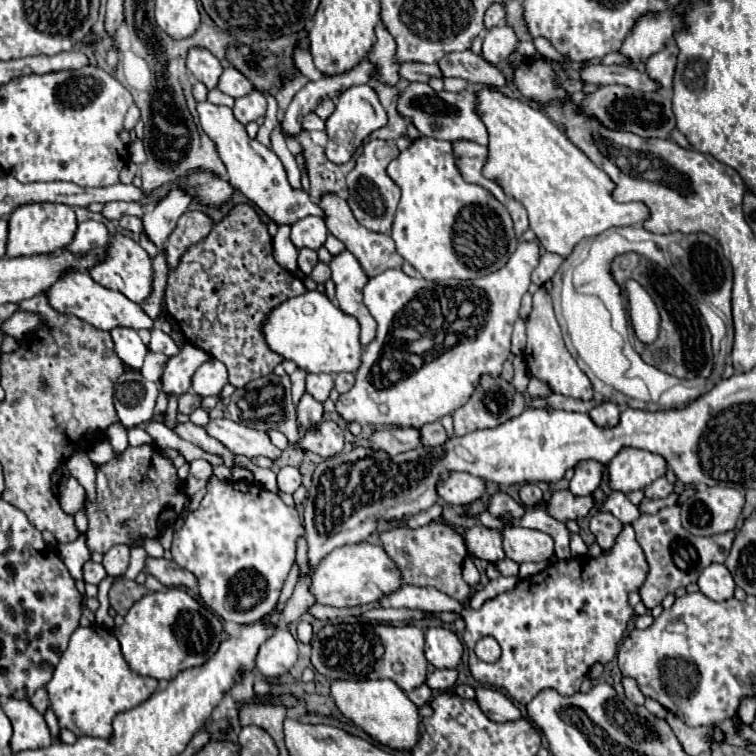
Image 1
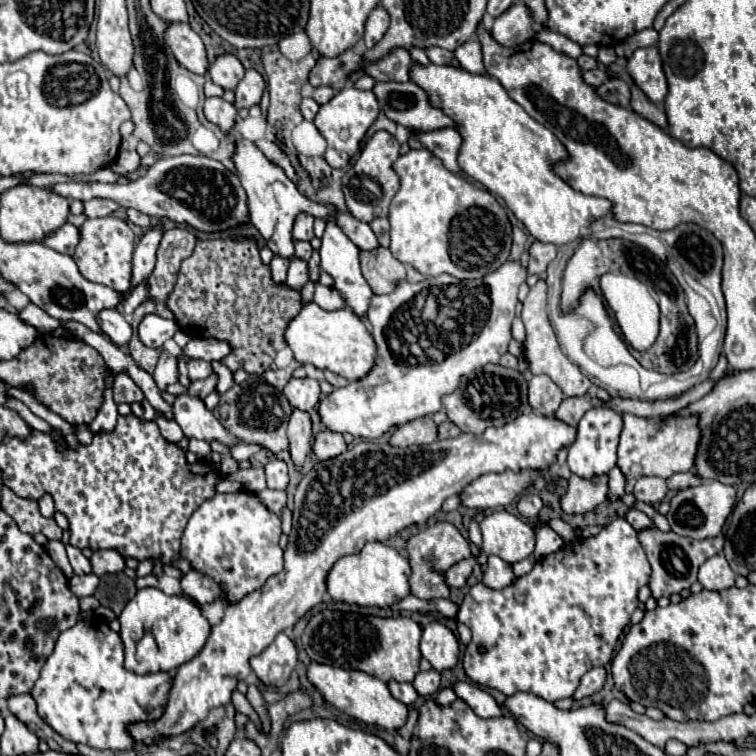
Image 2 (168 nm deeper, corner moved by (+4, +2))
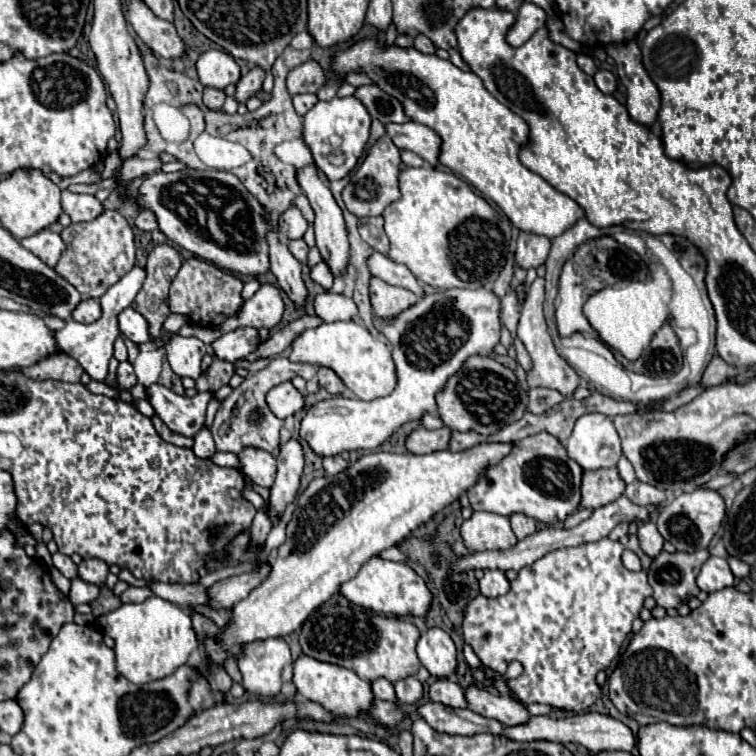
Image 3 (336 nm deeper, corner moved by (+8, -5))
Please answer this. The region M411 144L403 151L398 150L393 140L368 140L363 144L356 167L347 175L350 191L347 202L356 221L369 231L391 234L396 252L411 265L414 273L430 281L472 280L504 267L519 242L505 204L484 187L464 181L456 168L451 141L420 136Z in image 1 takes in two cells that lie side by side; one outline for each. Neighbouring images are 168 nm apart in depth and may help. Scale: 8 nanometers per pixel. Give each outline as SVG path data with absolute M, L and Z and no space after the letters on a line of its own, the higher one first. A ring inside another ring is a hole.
M420 136L411 144L387 167L388 176L401 190L391 227L396 252L411 265L414 273L420 273L424 279L430 281L472 280L504 267L519 242L505 204L500 203L484 187L464 181L456 168L451 141Z
M376 139L363 144L362 154L356 159L356 167L347 175L347 189L350 191L348 205L354 218L369 231L391 234L395 211L401 198L401 190L388 176L387 167L400 152L396 141Z

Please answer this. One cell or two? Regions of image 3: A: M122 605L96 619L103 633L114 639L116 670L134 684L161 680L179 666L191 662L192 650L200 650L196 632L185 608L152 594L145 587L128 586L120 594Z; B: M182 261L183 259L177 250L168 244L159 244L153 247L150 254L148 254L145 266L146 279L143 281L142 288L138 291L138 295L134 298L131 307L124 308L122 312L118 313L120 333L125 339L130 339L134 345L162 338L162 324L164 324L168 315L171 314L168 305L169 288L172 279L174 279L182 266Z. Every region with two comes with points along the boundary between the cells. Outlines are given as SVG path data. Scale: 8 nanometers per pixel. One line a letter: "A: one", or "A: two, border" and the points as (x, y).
A: two, border (153, 595), (146, 597), (142, 601), (123, 603)
B: two, border (130, 307), (133, 307), (145, 319), (148, 333), (152, 340)

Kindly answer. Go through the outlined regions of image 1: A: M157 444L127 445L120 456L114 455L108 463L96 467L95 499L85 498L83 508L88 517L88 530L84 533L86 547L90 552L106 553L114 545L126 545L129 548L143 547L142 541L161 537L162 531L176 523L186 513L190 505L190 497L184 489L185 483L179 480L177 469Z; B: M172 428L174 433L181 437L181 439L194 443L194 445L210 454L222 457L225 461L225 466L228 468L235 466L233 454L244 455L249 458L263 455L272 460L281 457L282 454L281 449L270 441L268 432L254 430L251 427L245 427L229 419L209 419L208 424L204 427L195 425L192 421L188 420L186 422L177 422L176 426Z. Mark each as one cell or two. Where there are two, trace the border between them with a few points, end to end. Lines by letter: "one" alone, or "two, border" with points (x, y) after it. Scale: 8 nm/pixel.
A: one
B: two, border (202, 428), (217, 440), (232, 454)

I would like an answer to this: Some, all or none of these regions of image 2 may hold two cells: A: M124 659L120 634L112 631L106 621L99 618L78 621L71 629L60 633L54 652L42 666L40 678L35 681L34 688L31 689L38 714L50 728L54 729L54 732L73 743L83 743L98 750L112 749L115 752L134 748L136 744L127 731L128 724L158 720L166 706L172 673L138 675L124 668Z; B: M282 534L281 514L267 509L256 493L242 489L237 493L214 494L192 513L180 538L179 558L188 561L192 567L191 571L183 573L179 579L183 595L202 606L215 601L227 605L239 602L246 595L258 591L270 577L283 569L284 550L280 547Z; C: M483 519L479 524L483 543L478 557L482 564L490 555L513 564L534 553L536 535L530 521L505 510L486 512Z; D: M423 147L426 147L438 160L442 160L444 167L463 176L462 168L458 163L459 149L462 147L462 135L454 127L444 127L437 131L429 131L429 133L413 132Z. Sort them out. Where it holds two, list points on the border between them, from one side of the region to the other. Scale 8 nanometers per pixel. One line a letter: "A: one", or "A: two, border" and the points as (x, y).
A: one
B: two, border (192, 570), (197, 570), (209, 576), (223, 594), (223, 601)
C: one
D: one

